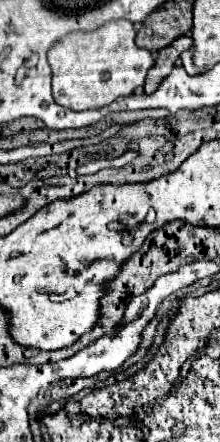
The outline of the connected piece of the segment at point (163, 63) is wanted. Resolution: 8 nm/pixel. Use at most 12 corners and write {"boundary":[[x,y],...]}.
{"boundary":[[181,36],[157,52],[149,70],[145,94],[153,94],[171,74],[179,54],[193,46],[191,36]]}

